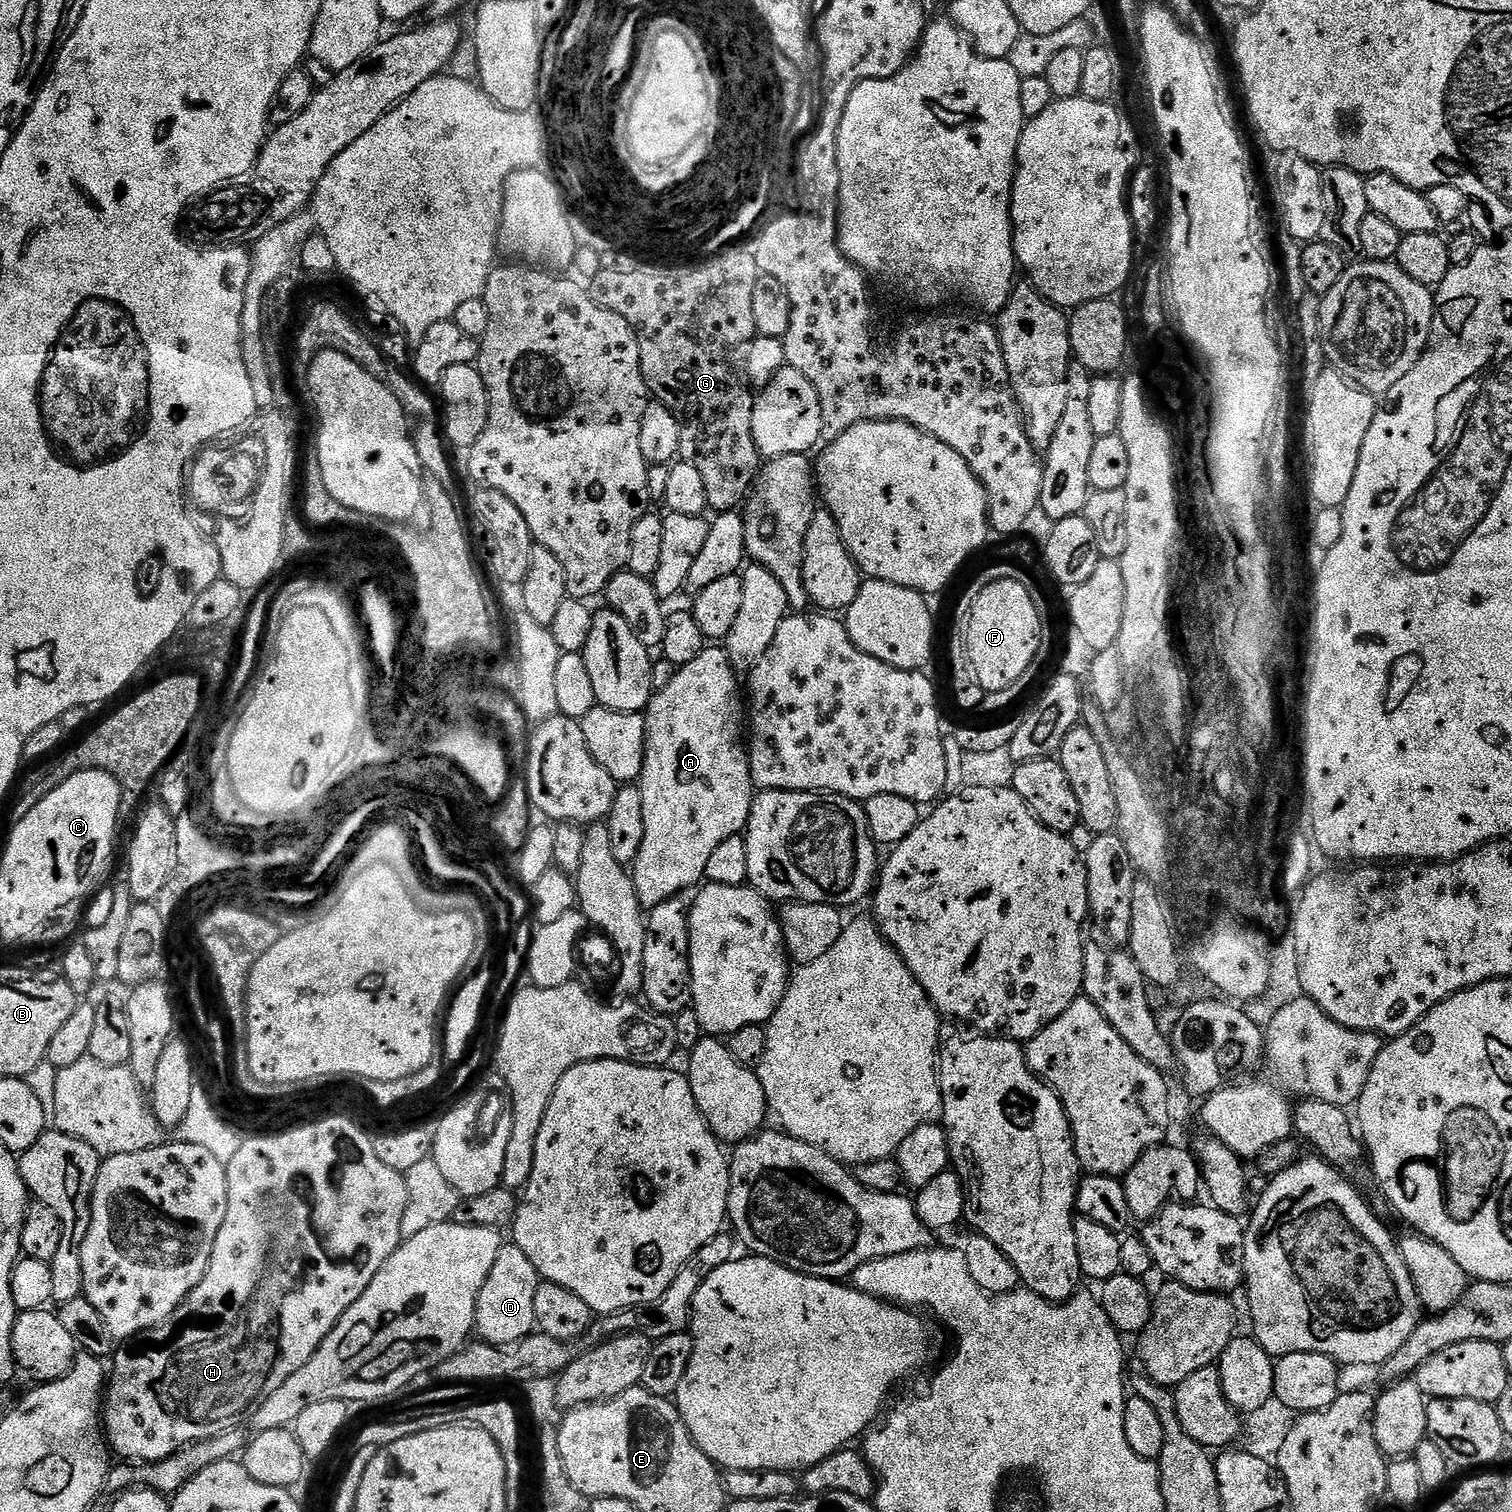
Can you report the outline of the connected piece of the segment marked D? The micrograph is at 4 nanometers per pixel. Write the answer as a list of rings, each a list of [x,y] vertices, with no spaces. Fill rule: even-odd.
[[[505,1243],[494,1258],[494,1266],[490,1266],[490,1274],[482,1282],[482,1290],[476,1303],[475,1335],[483,1343],[513,1344],[526,1336],[533,1335],[536,1328],[534,1318],[534,1294],[538,1294],[538,1286],[542,1283],[538,1270],[522,1250],[514,1243]]]

